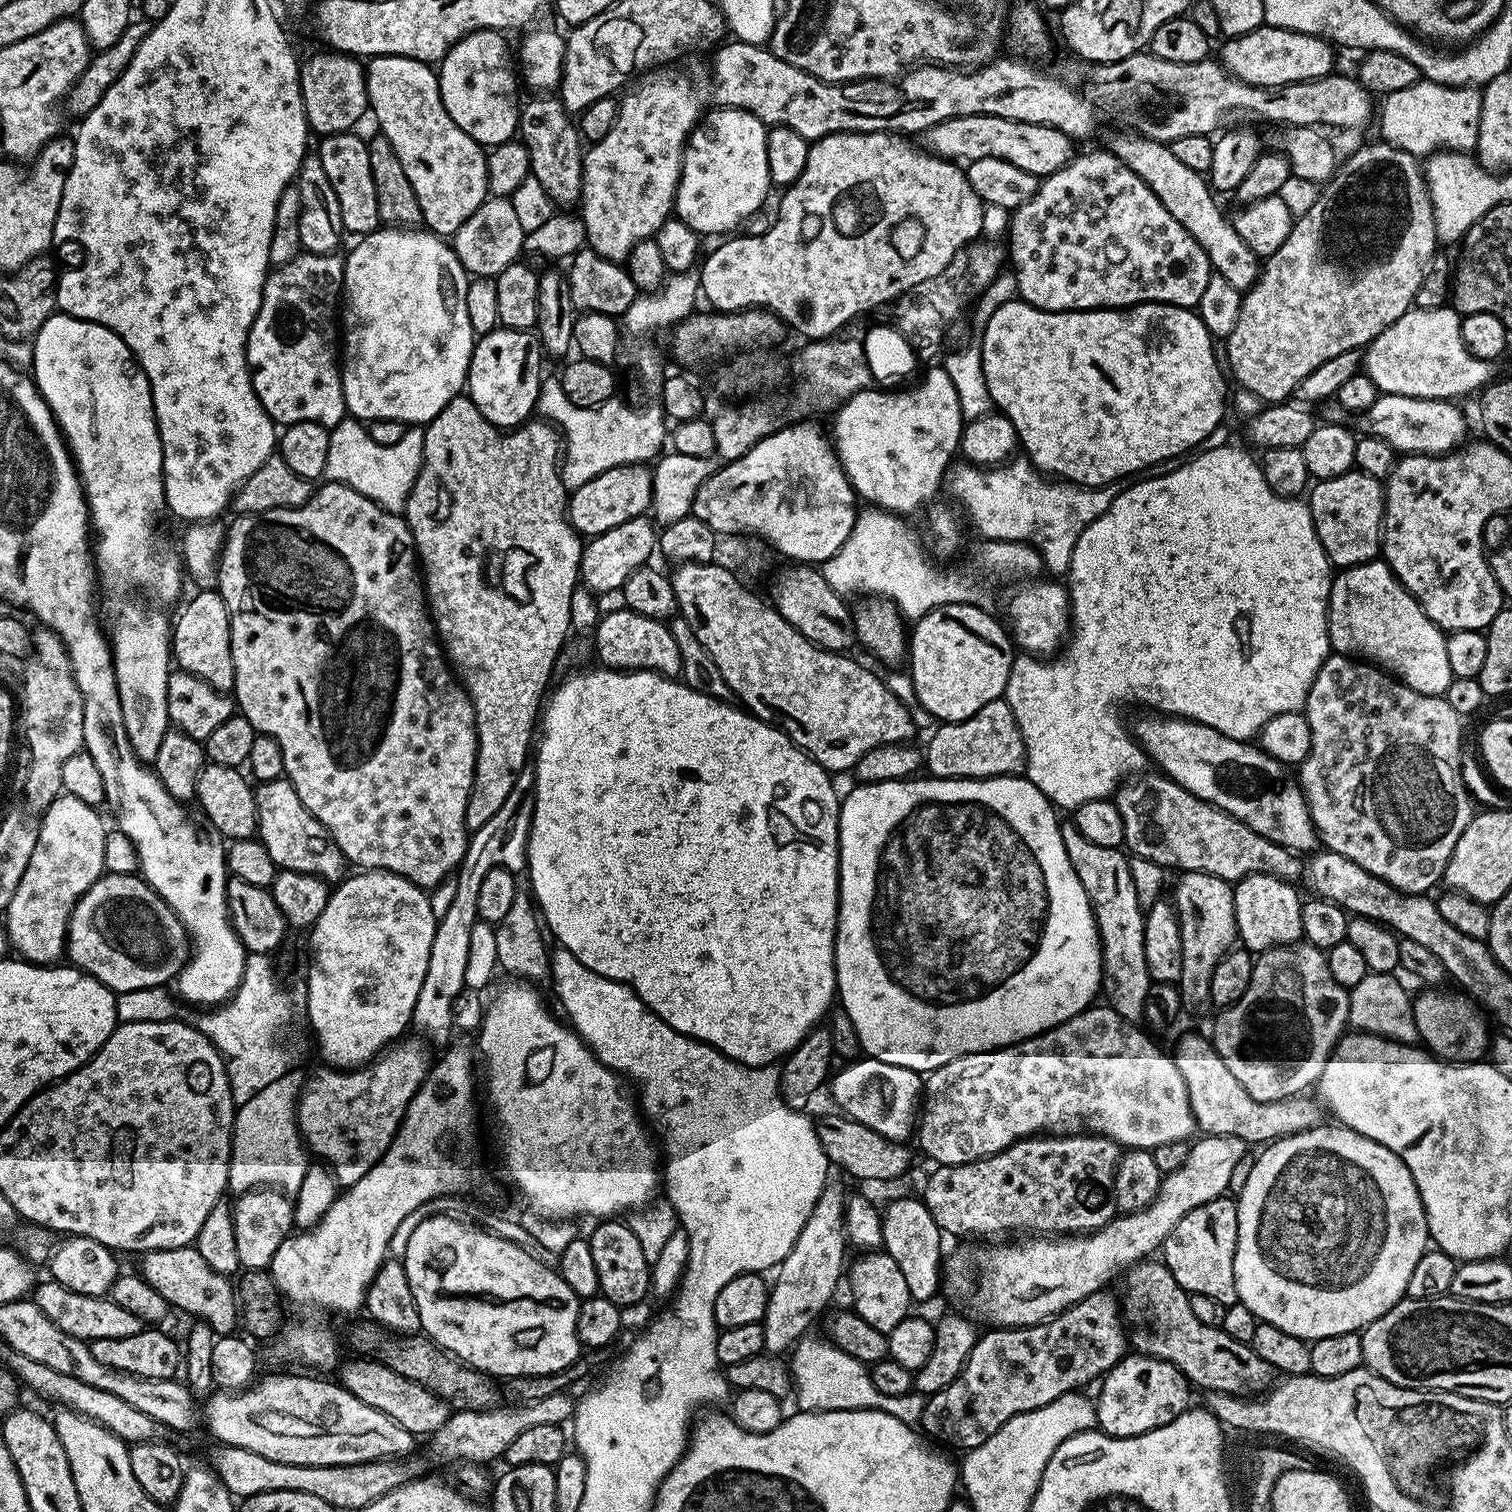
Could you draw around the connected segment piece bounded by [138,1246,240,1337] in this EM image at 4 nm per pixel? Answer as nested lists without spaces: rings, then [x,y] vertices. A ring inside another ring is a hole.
[[[178,1246],[170,1250],[150,1250],[143,1253],[139,1260],[138,1275],[147,1284],[154,1286],[154,1290],[158,1290],[158,1294],[162,1294],[162,1298],[166,1298],[168,1305],[175,1311],[177,1308],[178,1311],[185,1312],[188,1316],[196,1316],[192,1318],[197,1318],[210,1325],[217,1337],[230,1336],[237,1331],[235,1328],[238,1328],[240,1305],[236,1303],[236,1289],[233,1281],[227,1276],[210,1270],[210,1266],[202,1259],[202,1254],[198,1254],[198,1250],[194,1246]]]

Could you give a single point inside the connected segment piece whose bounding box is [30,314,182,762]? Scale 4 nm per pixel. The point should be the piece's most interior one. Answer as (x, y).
(100, 398)

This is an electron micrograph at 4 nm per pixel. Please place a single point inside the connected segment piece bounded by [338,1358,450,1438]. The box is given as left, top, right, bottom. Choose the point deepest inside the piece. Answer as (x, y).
(407, 1403)

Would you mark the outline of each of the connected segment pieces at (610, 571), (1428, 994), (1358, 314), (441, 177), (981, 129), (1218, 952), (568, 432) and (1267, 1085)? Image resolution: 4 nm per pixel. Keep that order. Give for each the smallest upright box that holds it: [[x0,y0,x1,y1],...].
[[580,515,658,593],[1412,990,1490,1064],[1226,142,1438,402],[366,56,489,238],[922,116,1074,178],[1174,872,1238,1013],[538,378,666,490],[1214,942,1349,1104]]

